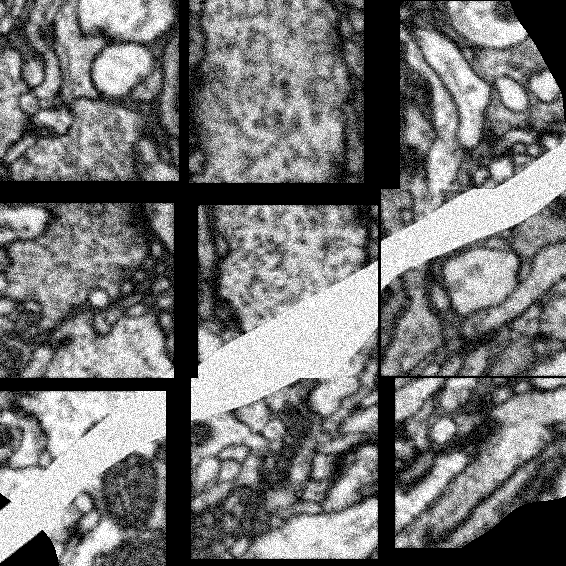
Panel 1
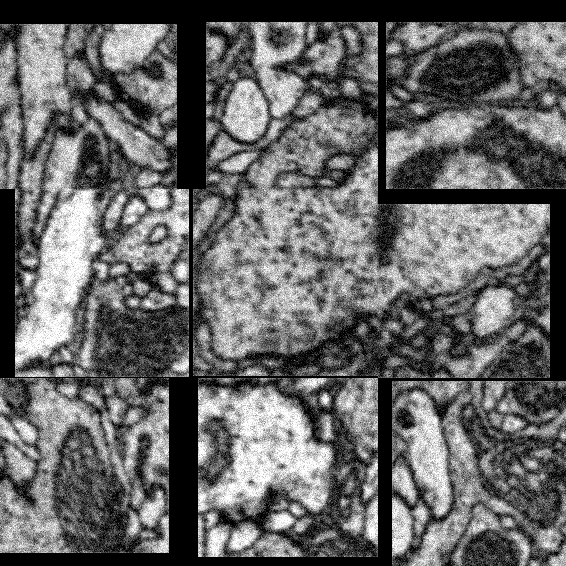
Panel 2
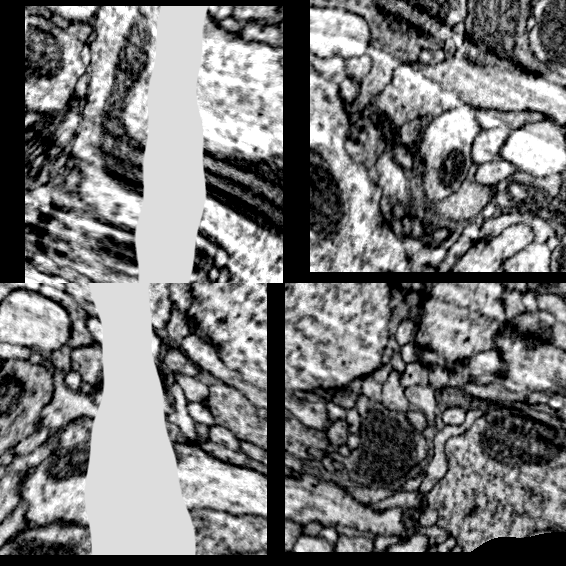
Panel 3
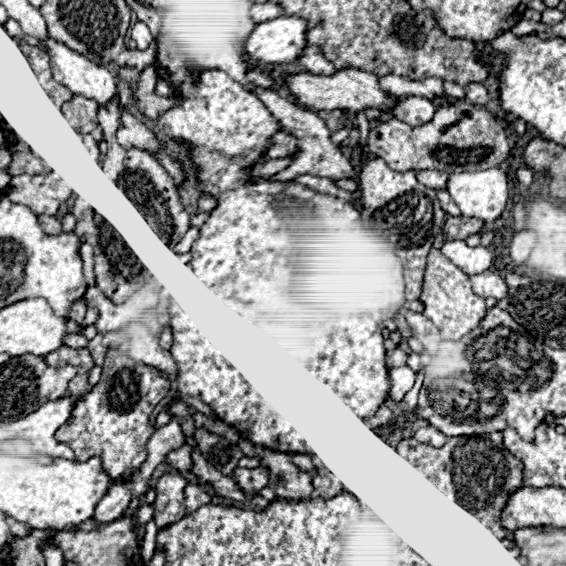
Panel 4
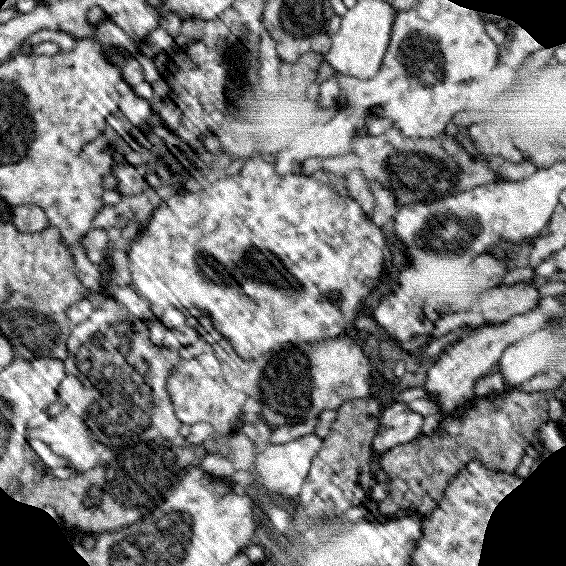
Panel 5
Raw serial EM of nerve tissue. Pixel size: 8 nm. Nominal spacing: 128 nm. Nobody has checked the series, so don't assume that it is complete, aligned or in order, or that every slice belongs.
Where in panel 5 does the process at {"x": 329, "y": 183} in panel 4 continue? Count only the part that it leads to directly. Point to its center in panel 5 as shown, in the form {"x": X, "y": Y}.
{"x": 445, "y": 238}

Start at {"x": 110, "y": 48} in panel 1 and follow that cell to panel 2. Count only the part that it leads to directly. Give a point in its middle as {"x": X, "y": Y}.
{"x": 492, "y": 313}

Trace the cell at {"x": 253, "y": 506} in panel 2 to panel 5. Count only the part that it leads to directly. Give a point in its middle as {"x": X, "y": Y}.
{"x": 198, "y": 389}

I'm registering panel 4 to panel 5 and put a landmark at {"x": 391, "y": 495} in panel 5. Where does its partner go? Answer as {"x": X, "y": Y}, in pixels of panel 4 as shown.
{"x": 452, "y": 81}

